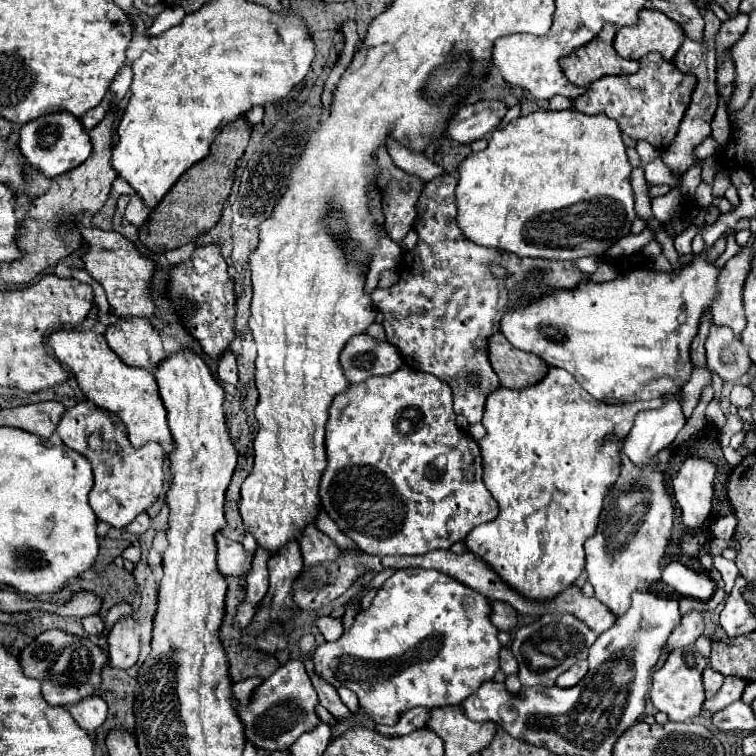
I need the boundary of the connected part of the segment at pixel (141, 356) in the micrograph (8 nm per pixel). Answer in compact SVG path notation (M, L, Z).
M148 319L118 321L106 329L106 341L110 349L130 367L156 371L160 361L166 359L162 339Z

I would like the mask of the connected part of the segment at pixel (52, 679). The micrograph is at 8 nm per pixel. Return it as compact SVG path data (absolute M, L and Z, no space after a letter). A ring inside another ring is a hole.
M60 629L42 633L20 653L20 665L26 677L38 679L42 683L42 697L50 705L64 705L64 703L72 705L90 697L94 687L100 685L100 671L106 661L108 661L106 651L94 645L88 637L68 635ZM40 649L44 649L44 657L36 657L36 651Z

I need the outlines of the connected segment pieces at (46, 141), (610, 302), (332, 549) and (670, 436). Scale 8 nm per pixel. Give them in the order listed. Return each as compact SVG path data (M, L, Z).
M66 111L50 113L50 115L38 117L26 125L22 125L18 145L20 145L20 151L26 157L28 165L32 165L38 173L42 173L48 179L56 179L58 175L64 175L72 169L76 169L92 153L90 137L84 131L82 123L78 121L78 117L74 117L72 113L66 113Z
M696 257L680 271L632 269L614 281L584 281L576 289L554 291L528 307L514 307L502 319L502 333L520 351L536 353L552 367L562 367L598 401L626 403L676 395L690 379L690 345L698 333L700 319L718 297L718 269L706 257Z
M306 525L306 529L302 531L302 537L300 537L300 549L302 549L306 567L310 563L318 563L324 559L336 559L340 553L336 543L328 535L318 531L316 525Z
M668 399L658 409L642 411L636 415L636 423L624 441L624 453L636 465L644 465L674 441L684 423L686 419L676 399Z

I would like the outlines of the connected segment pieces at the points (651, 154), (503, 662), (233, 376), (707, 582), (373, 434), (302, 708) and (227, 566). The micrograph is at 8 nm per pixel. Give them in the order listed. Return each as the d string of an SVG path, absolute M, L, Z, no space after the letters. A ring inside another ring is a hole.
M638 141L636 151L638 151L640 159L642 159L642 165L648 165L650 161L654 161L660 155L660 151L656 151L648 141Z
M510 649L500 651L500 669L504 671L504 675L514 675L518 671L518 663Z
M226 351L220 357L220 361L218 361L218 379L222 383L232 383L232 385L238 383L238 369L236 369L236 357L234 357L234 353Z
M670 563L664 571L662 571L662 581L668 583L670 587L674 587L678 593L686 595L686 597L694 597L694 599L710 599L714 593L714 581L704 575L704 573L696 573L680 563Z
M408 365L400 367L390 375L374 375L358 385L350 385L344 393L336 395L330 405L330 417L326 423L326 453L328 467L320 481L320 501L330 519L338 525L338 529L348 535L360 551L370 555L424 555L436 549L450 549L456 541L462 541L476 525L488 523L498 515L498 503L482 483L482 457L478 443L456 425L456 413L452 411L452 391L450 387L432 377L430 373L412 371Z
M290 659L252 693L248 705L238 705L238 713L246 727L248 743L264 751L286 751L300 735L312 731L320 723L316 705L318 695L304 669L304 663L300 659Z
M222 533L216 535L218 541L218 569L222 575L234 575L244 577L250 571L252 555L244 551L242 543L226 539Z

